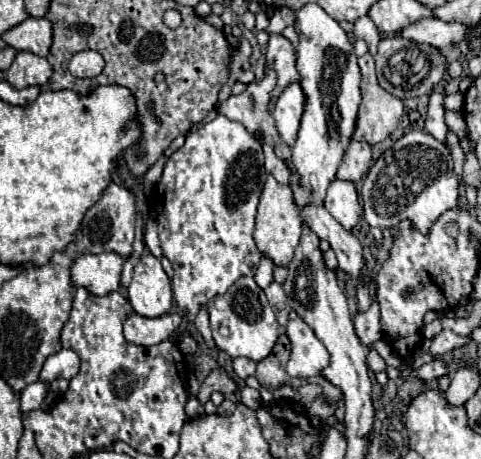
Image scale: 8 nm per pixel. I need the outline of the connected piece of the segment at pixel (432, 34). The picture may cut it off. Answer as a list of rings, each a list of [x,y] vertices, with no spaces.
[[[421,19],[405,29],[401,29],[399,33],[395,33],[395,37],[401,37],[401,39],[409,39],[409,41],[415,41],[415,43],[429,43],[437,49],[443,49],[451,43],[459,43],[465,35],[465,29],[463,25],[459,23],[443,23],[439,19]]]

